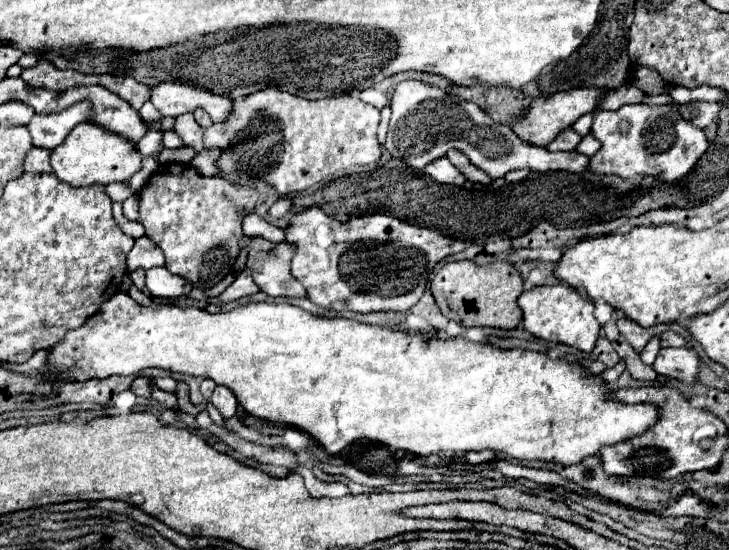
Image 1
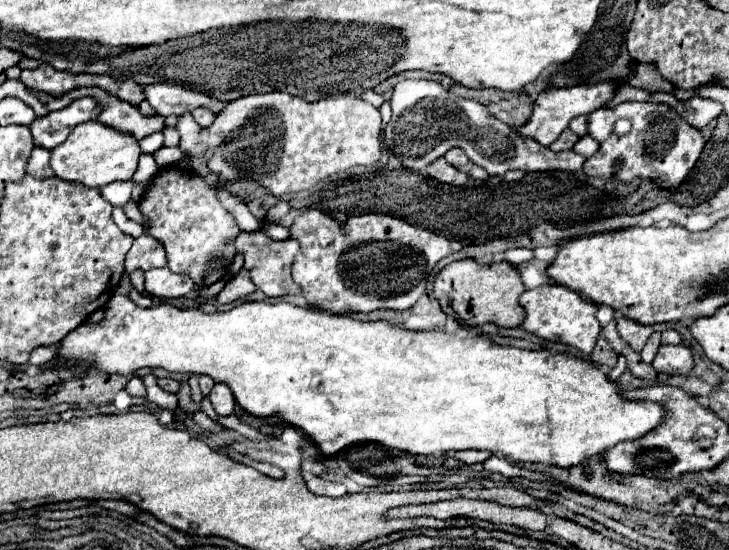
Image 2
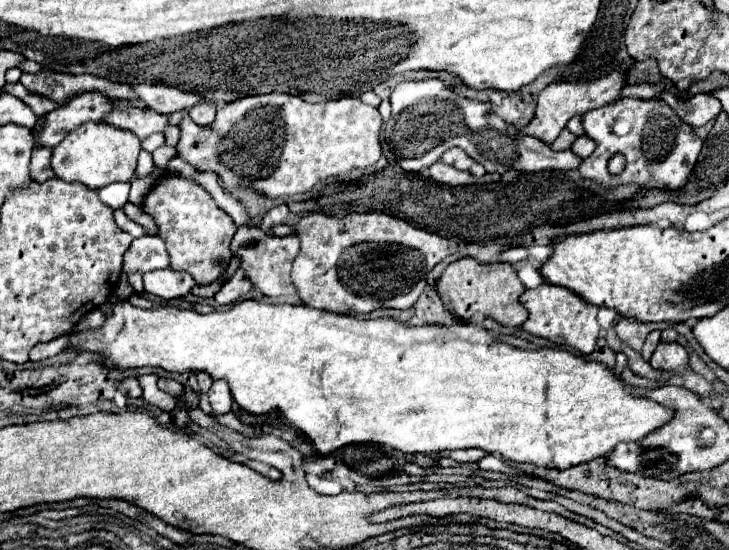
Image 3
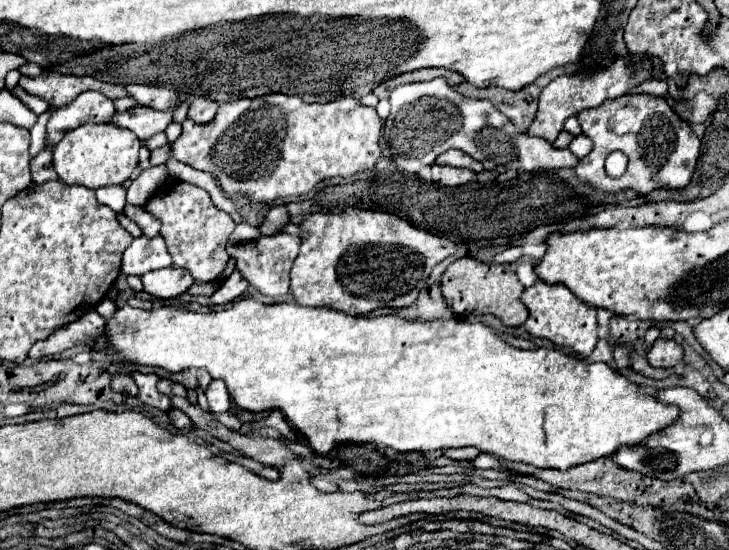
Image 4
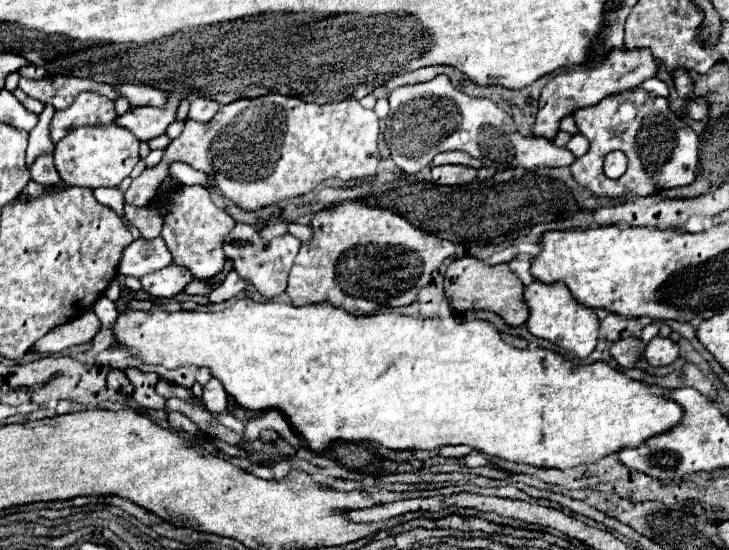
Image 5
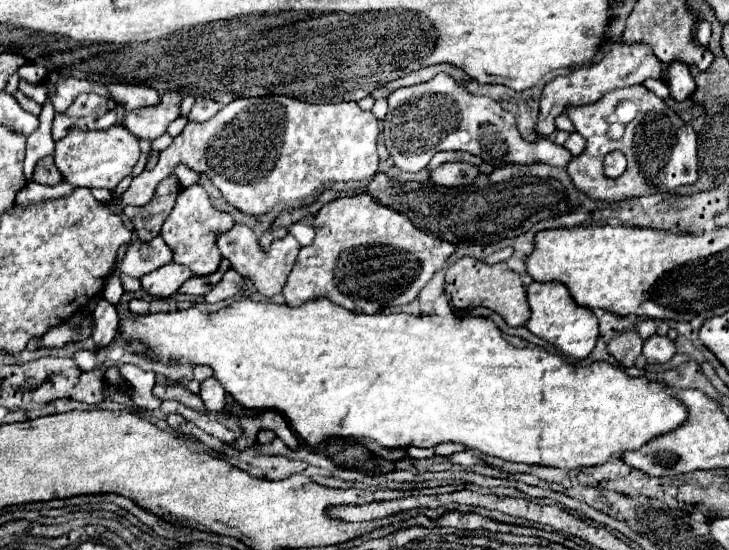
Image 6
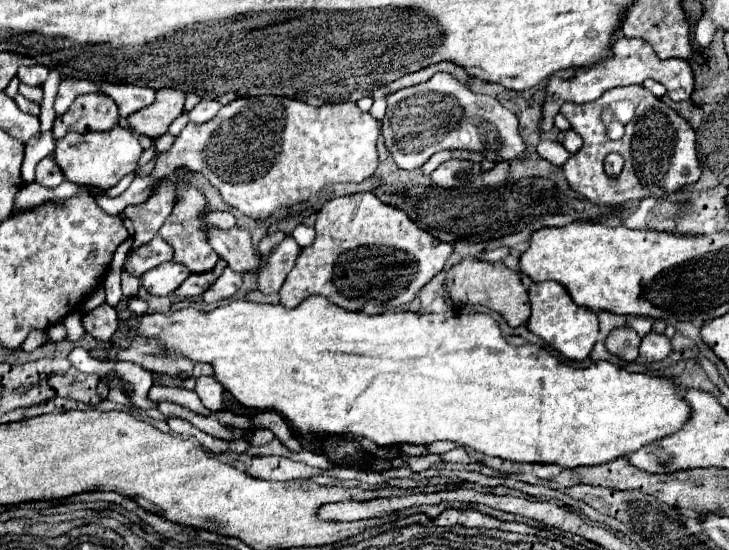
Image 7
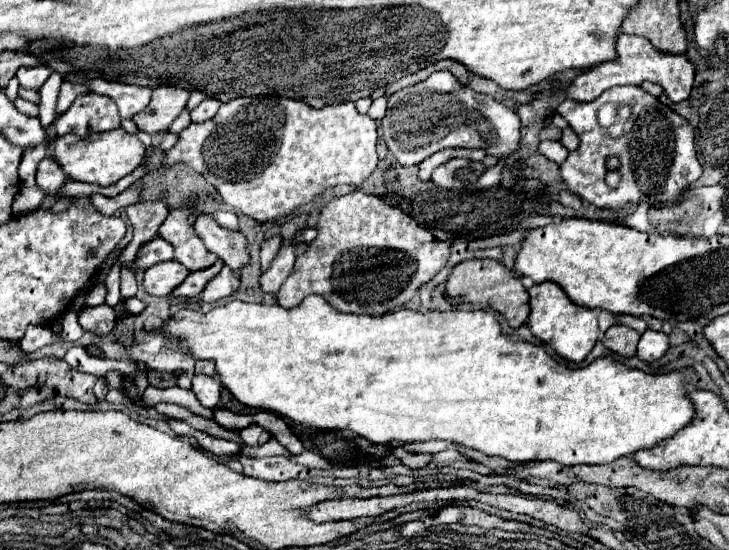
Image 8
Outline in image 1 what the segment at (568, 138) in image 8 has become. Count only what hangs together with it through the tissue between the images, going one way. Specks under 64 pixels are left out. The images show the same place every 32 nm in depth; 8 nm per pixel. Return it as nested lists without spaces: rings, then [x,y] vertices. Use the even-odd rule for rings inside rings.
[[[588,134],[588,136],[584,136],[584,138],[582,138],[582,142],[578,144],[578,148],[576,148],[576,150],[578,150],[580,154],[594,156],[594,154],[600,150],[600,146],[602,146],[602,144],[600,144],[592,134]]]

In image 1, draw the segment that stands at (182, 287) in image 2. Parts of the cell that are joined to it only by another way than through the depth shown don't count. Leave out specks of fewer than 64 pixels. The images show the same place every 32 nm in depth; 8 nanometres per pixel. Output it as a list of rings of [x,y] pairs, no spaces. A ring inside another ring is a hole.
[[[150,268],[146,270],[146,288],[156,298],[178,298],[186,296],[192,290],[192,284],[182,276],[168,272],[168,268]]]

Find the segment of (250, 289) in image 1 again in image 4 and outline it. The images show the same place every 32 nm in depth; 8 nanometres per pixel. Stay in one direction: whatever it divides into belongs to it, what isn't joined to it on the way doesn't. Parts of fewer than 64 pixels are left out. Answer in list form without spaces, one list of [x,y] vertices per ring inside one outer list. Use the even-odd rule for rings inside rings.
[[[238,270],[232,272],[232,276],[220,286],[220,290],[216,294],[212,294],[212,304],[228,304],[236,298],[240,298],[244,292],[248,290],[248,280],[242,278],[242,274]]]

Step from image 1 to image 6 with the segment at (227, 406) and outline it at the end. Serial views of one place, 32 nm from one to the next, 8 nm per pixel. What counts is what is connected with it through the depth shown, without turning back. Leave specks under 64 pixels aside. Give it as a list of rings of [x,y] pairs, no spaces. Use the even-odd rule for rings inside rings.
[[[208,378],[200,384],[200,398],[208,412],[222,412],[226,406],[226,392],[216,378]]]

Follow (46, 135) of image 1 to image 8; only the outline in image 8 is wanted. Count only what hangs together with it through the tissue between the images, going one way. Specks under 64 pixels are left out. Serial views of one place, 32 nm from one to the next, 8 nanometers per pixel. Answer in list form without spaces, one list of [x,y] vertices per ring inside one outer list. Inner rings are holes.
[[[90,92],[78,96],[68,112],[58,116],[54,128],[56,136],[64,136],[68,132],[86,136],[92,132],[108,132],[120,128],[120,116],[116,112],[116,104],[112,104],[108,96]]]

